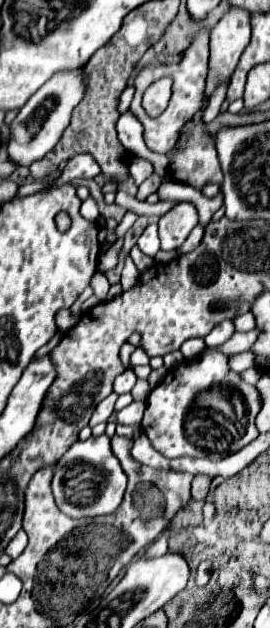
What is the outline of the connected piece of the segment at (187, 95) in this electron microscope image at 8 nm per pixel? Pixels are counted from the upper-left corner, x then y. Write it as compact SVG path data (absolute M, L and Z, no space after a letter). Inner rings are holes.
M203 29L195 41L189 45L189 49L185 51L185 57L179 65L171 65L171 67L143 67L137 77L135 77L135 97L129 105L129 111L141 121L143 125L143 139L145 145L155 151L155 153L169 153L175 143L177 137L181 135L181 125L185 125L185 121L189 121L189 117L193 117L193 113L197 113L197 109L201 109L201 101L203 101L203 91L205 91L205 79L207 79L207 59L209 59L209 31ZM169 75L173 79L173 97L169 101L169 107L157 117L151 119L145 109L141 107L141 97L145 93L145 89L155 83L157 79Z

